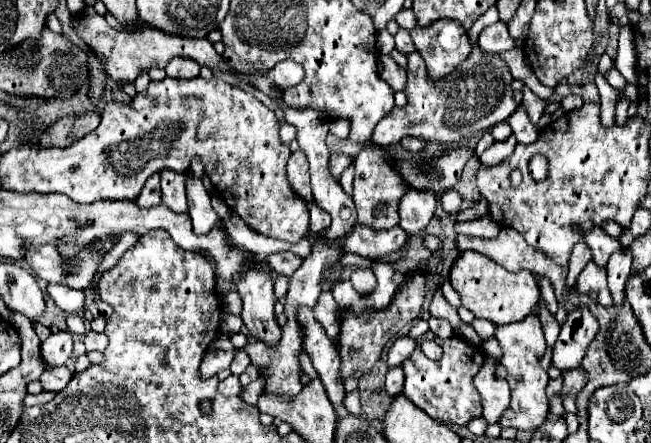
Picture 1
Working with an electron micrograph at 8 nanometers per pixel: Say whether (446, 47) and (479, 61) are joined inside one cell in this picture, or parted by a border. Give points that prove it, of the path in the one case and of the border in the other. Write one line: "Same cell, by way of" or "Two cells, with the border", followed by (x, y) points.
Two cells, with the border (445, 77), (467, 59), (467, 56), (471, 53), (472, 46)

